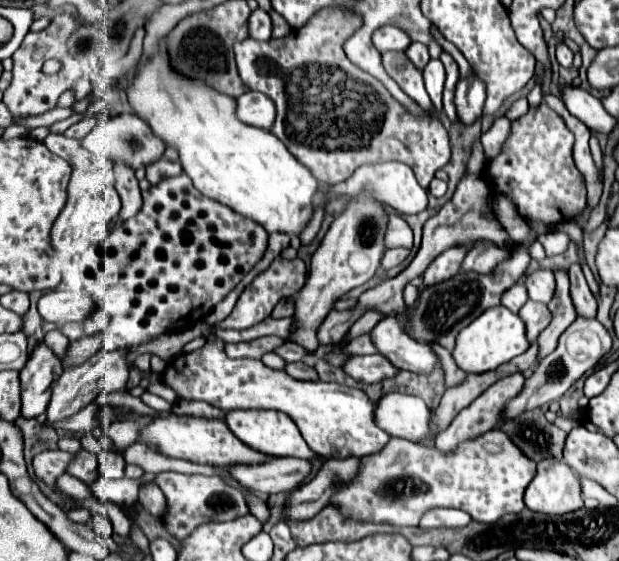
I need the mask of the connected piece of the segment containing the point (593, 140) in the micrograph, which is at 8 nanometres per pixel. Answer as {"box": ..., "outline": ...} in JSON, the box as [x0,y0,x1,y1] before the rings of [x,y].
{"box":[589,135,603,178],"outline":[[[592,135],[589,141],[589,146],[590,146],[590,150],[591,150],[591,154],[593,157],[593,160],[596,164],[596,166],[598,167],[598,169],[601,172],[601,177],[603,178],[603,154],[599,145],[599,141],[598,139]]]}

